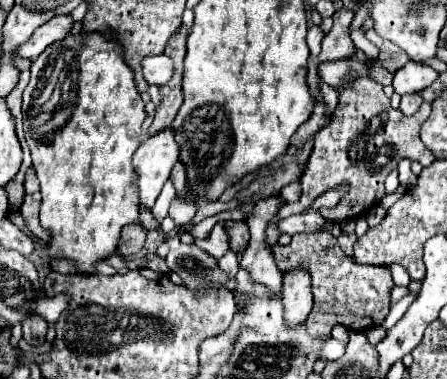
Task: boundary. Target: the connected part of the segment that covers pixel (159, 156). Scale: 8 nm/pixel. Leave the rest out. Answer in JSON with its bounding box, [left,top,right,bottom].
[134,127,180,207]

